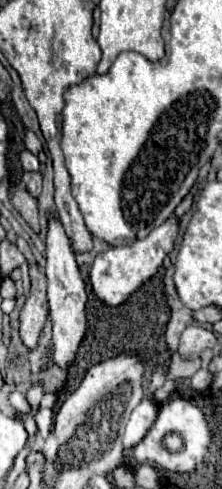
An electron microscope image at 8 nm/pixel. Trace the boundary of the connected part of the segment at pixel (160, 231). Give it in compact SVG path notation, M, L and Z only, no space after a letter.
M170 217L168 221L164 221L164 225L158 225L156 229L152 229L152 233L148 233L144 239L136 239L132 245L114 247L104 253L98 253L90 269L90 283L94 293L106 305L112 305L112 307L124 303L132 291L136 291L144 281L148 281L162 267L164 257L174 249L178 231L180 231L180 219Z

